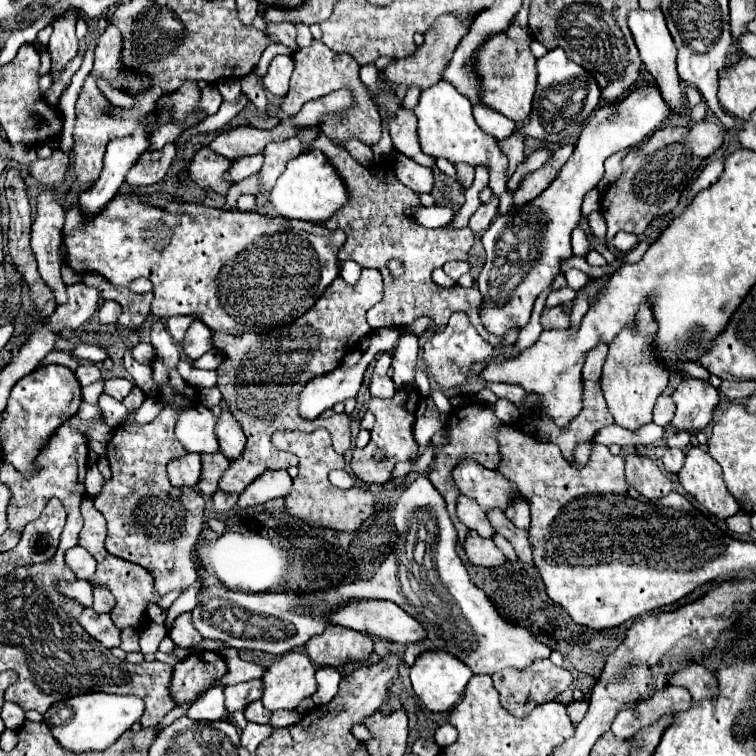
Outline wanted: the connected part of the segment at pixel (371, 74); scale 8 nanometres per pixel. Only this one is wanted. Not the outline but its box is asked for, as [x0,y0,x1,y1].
[360,64,380,88]

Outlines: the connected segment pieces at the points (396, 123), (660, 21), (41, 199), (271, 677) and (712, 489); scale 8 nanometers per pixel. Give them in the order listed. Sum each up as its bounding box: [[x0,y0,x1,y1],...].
[[378,96,434,168],[628,10,684,114],[32,190,66,302],[262,650,318,712],[678,446,740,518]]

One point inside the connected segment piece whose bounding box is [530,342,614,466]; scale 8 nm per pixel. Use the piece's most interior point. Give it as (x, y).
(594, 415)

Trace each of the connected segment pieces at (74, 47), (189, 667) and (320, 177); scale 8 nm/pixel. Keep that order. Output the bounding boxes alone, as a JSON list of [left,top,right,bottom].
[[48,8,78,80],[172,652,226,704],[270,152,346,222]]

